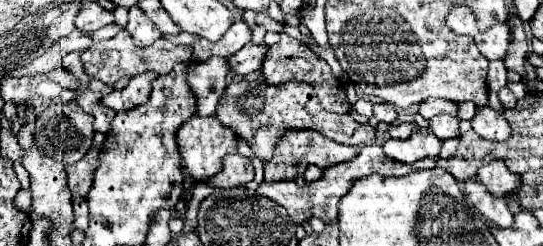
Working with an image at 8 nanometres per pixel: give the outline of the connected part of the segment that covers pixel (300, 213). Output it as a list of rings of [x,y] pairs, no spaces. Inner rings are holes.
[[[473,130],[460,136],[460,144],[455,156],[450,160],[440,160],[440,158],[426,158],[426,160],[418,160],[418,164],[394,164],[392,160],[386,160],[386,156],[382,156],[382,148],[380,146],[362,146],[358,158],[346,162],[346,164],[336,164],[334,168],[328,168],[320,180],[308,184],[306,188],[304,186],[298,186],[296,182],[262,182],[256,190],[258,196],[264,196],[280,206],[284,206],[290,214],[290,218],[296,222],[296,224],[304,224],[308,222],[312,216],[324,220],[328,224],[328,220],[334,220],[338,216],[338,202],[340,198],[346,194],[346,190],[350,190],[352,182],[362,178],[362,176],[368,176],[368,174],[380,174],[380,176],[404,176],[412,170],[424,170],[424,168],[446,168],[454,178],[457,180],[466,180],[470,178],[470,174],[474,174],[470,168],[467,167],[468,161],[466,159],[478,158],[483,160],[488,157],[483,154],[483,142],[485,140],[476,134]],[[464,158],[464,159],[462,159]]]

